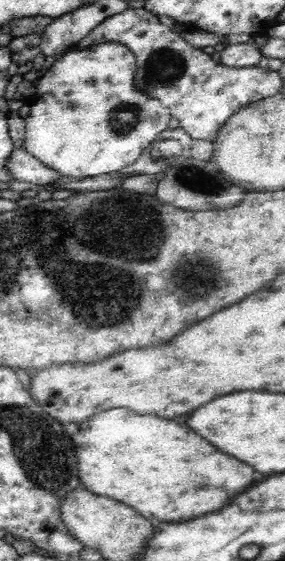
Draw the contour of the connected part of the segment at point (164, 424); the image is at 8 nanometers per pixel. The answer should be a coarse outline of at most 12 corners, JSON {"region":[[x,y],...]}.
{"region":[[124,407],[70,438],[80,483],[150,523],[256,481],[188,427]]}

